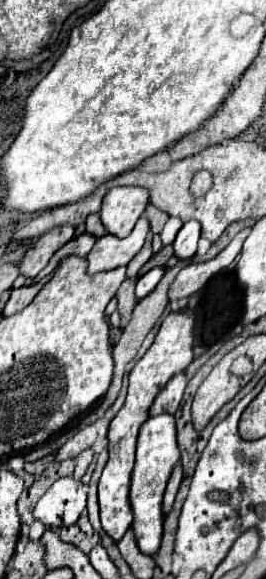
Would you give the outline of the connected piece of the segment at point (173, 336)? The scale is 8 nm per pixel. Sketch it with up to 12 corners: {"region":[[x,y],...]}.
{"region":[[193,310],[171,312],[129,372],[99,480],[101,526],[129,530],[139,428],[193,360]]}

